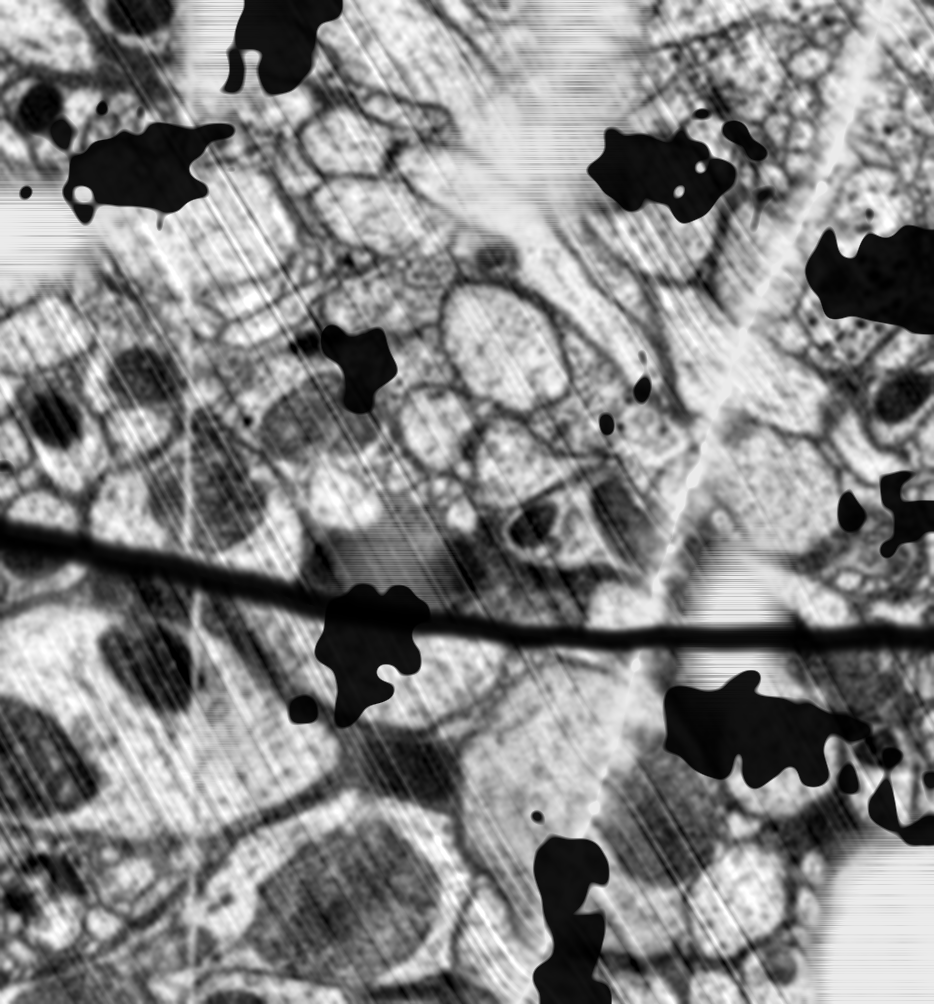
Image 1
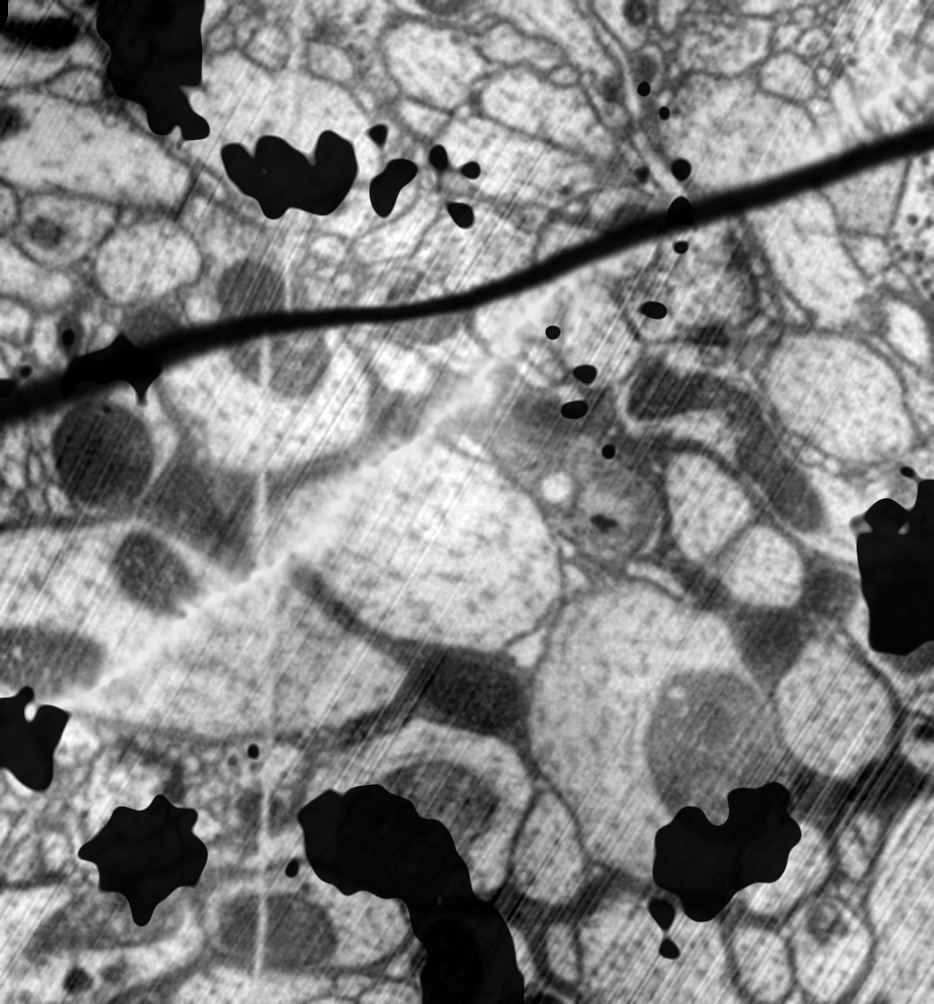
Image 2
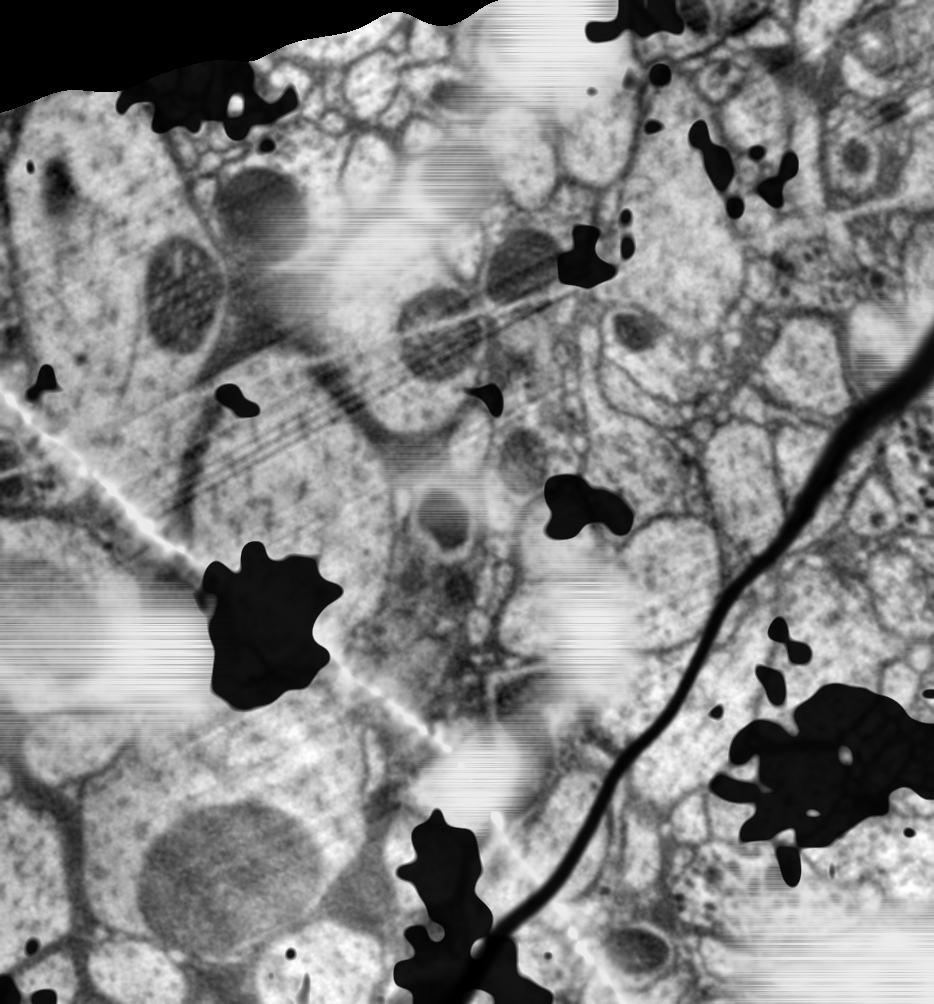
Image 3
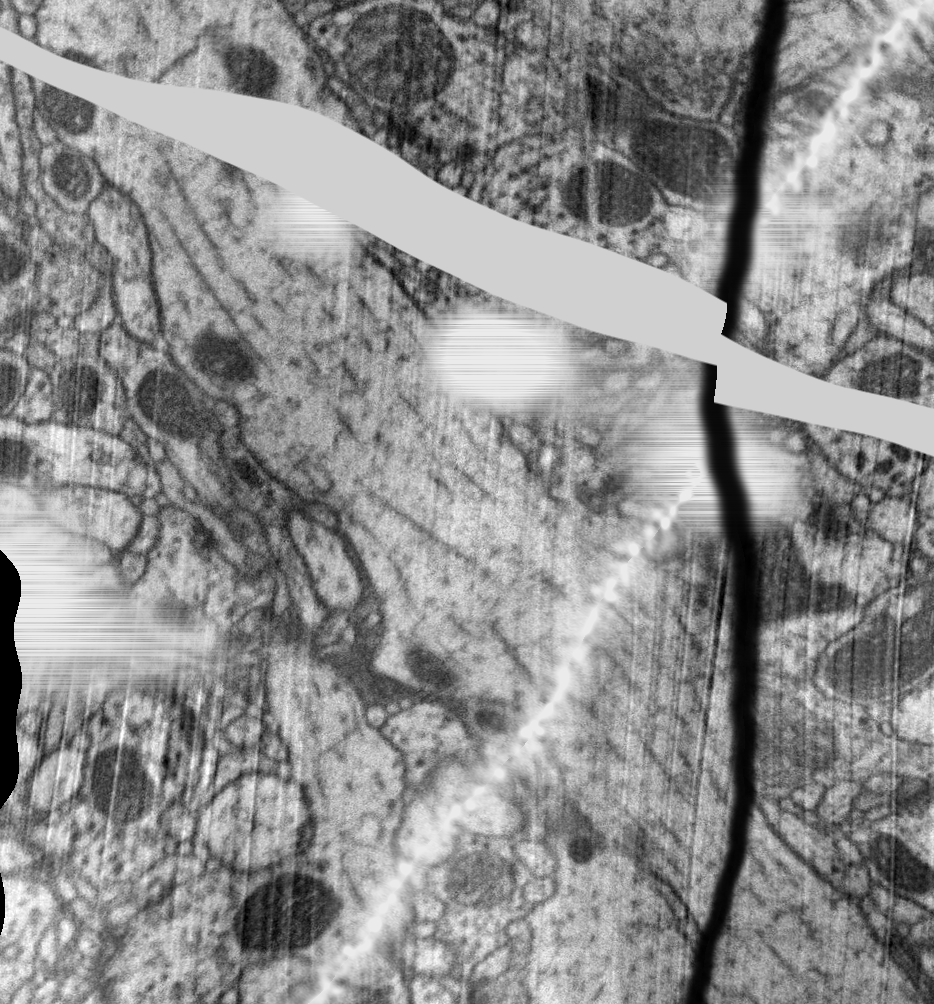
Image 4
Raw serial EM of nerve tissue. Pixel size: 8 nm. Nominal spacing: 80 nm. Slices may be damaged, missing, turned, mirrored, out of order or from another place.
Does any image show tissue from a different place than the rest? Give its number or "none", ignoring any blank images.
4

